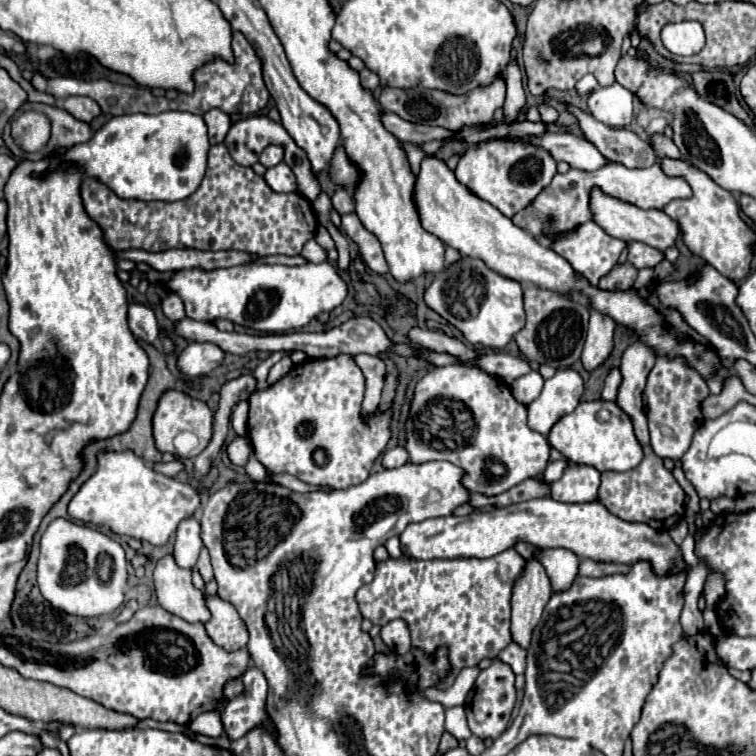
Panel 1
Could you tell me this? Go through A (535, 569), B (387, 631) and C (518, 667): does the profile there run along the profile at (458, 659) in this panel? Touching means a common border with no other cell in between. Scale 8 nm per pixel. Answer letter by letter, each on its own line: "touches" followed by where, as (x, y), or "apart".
A: touches (510, 600)
B: touches (406, 625)
C: touches (502, 649)

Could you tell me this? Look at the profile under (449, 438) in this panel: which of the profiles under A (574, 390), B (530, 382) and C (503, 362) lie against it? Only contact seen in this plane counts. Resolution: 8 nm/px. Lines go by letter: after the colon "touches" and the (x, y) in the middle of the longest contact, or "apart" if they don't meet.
A: touches (531, 427)
B: touches (516, 399)
C: touches (493, 377)

